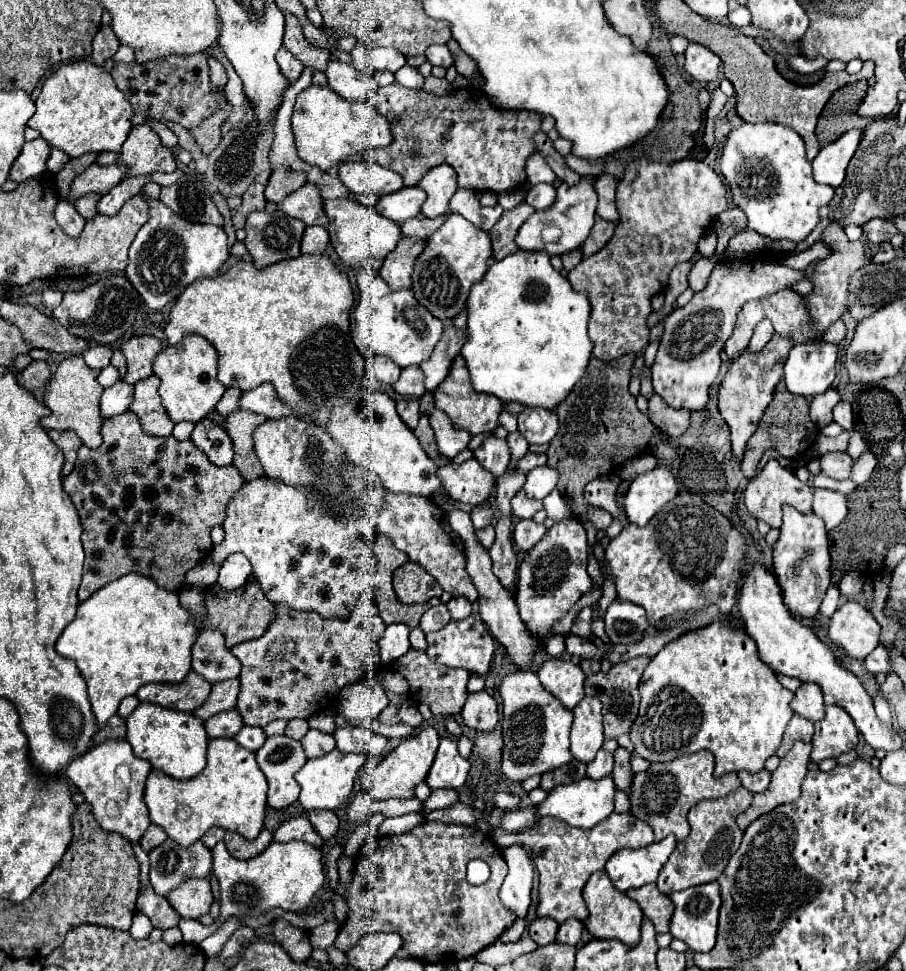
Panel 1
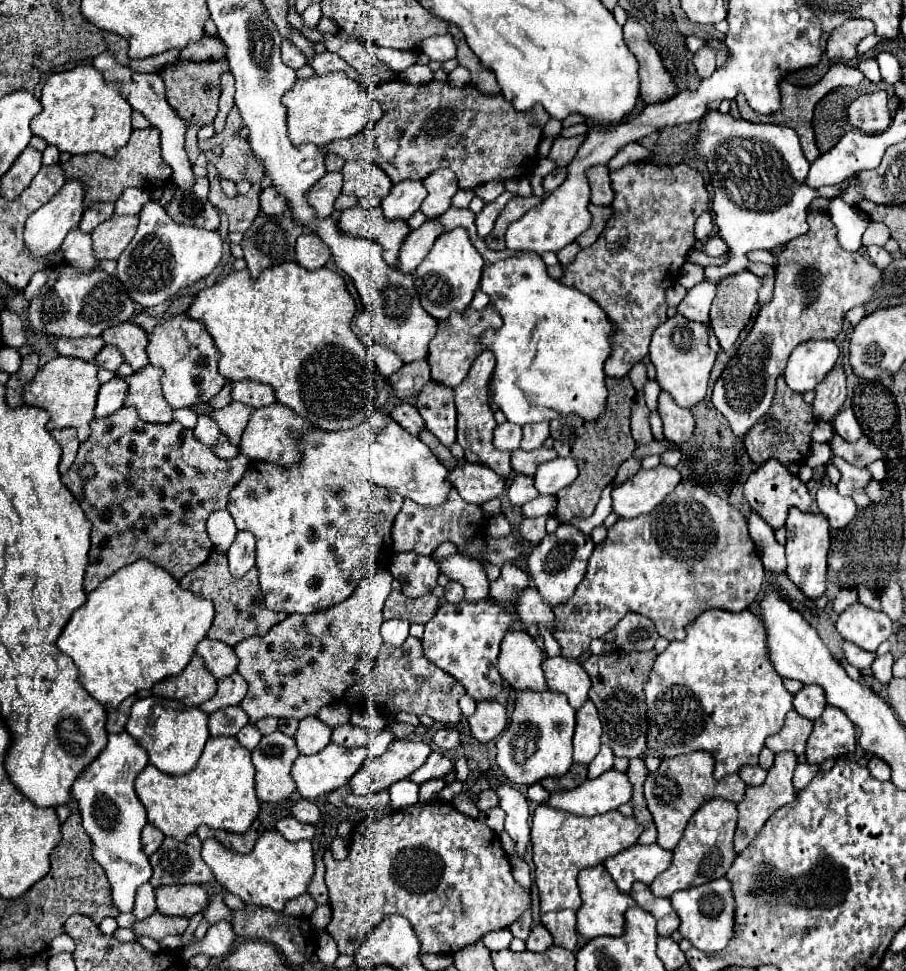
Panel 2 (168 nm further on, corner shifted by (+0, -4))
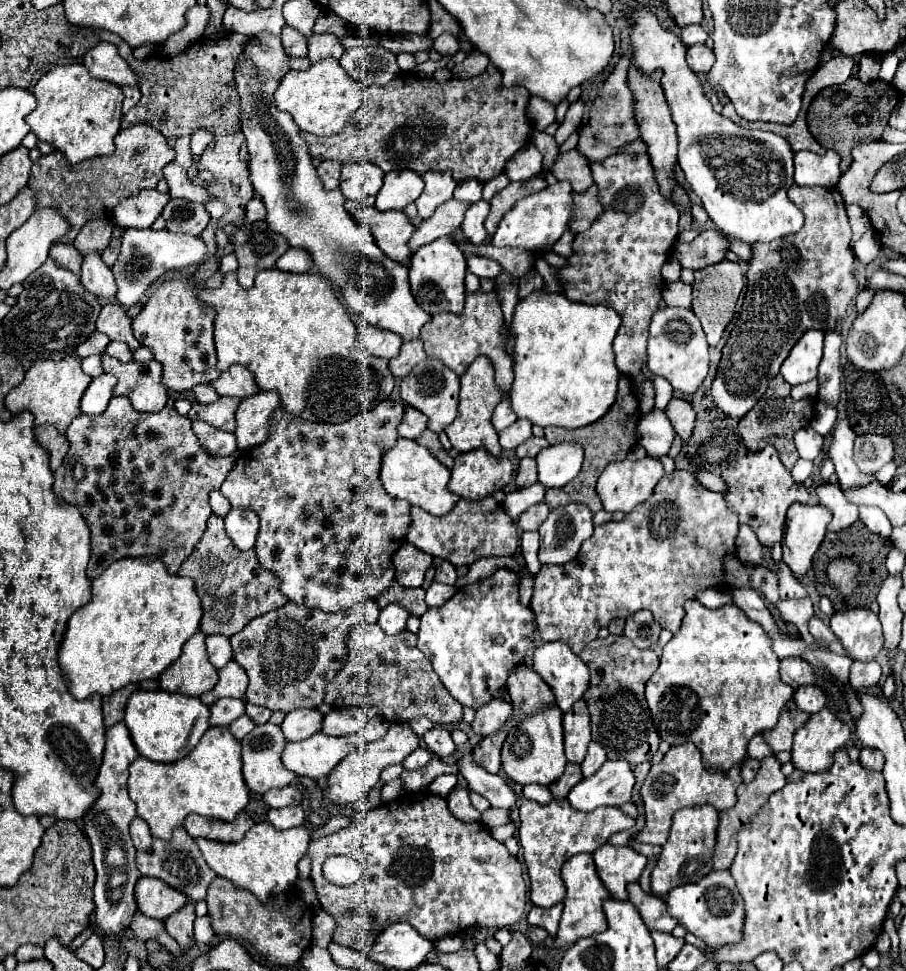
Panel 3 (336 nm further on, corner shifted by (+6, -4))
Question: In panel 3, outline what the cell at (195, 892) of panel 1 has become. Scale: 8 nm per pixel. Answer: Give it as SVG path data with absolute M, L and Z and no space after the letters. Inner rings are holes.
M139 877L135 885L135 901L139 911L143 911L147 917L163 921L165 917L177 913L183 905L187 905L189 899L185 897L185 893L179 893L159 879Z

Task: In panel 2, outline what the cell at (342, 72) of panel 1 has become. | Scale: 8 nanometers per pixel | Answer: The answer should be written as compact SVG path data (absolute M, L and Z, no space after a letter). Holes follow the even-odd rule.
M323 51L323 53L315 53L311 57L311 63L309 63L317 75L327 75L331 71L343 71L347 73L347 77L351 79L359 79L359 73L355 69L351 69L339 55L331 53L331 51Z

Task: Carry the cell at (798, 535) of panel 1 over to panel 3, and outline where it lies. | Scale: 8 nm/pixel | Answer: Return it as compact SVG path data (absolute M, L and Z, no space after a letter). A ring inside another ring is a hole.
M793 503L787 511L787 521L785 521L785 537L783 537L783 561L789 565L793 571L795 579L803 579L811 571L811 561L827 533L827 523L831 521L829 509L821 505L801 505Z

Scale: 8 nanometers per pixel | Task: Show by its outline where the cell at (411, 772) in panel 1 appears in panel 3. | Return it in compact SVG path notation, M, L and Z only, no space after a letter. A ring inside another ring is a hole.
M391 723L387 735L375 743L363 743L359 745L357 751L353 751L345 761L341 761L341 765L337 765L337 769L329 775L329 783L327 783L327 799L331 799L333 803L339 805L353 805L359 799L367 797L367 793L377 785L379 775L385 767L395 765L395 763L403 763L403 759L413 753L419 747L419 737L411 731L409 723Z

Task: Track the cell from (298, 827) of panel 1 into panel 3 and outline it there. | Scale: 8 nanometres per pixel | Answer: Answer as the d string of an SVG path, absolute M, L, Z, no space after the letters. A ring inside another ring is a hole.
M289 807L289 809L269 809L267 813L267 821L283 831L283 829L293 829L293 827L299 827L303 825L305 821L305 813L301 807Z

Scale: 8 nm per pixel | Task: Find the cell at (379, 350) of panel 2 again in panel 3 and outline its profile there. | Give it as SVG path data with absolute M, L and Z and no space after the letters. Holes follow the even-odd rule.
M365 321L357 323L357 333L361 337L363 347L367 349L369 355L373 357L381 357L381 359L395 359L401 351L401 337L397 337L395 333L385 333L381 329L373 329L371 325L365 325Z

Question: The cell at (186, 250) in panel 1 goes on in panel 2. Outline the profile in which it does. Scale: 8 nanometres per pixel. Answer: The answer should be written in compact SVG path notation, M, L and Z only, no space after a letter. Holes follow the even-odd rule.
M151 201L143 207L139 215L139 227L135 237L117 259L117 277L135 303L143 307L153 307L167 301L179 289L207 277L215 269L219 259L221 237L217 231L179 225L171 221L171 217L157 201Z

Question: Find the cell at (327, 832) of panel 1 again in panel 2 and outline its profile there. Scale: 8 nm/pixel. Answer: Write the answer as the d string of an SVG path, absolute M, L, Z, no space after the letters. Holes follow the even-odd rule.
M299 799L293 807L291 807L291 815L301 821L301 823L311 823L315 825L319 821L319 809L315 803L307 801L307 799Z

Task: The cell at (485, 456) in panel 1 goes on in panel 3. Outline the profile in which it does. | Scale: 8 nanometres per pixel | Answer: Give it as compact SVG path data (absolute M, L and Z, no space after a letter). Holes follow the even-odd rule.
M503 399L497 407L495 407L495 411L493 411L493 417L491 417L491 423L493 423L493 427L495 427L495 431L503 431L503 429L507 429L509 425L513 425L517 421L517 417L515 417L515 413L509 409L509 401L507 399Z

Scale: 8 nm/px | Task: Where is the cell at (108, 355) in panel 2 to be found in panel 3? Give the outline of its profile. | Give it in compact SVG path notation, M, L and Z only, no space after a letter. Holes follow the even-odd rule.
M111 341L107 345L107 349L105 349L105 355L113 357L113 359L117 359L121 363L129 363L131 357L133 357L133 353L129 351L129 347L125 343L119 343L119 341Z

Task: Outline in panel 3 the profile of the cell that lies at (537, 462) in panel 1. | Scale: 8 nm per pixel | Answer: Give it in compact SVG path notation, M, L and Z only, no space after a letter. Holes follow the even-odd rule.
M531 437L529 441L525 441L523 445L519 445L517 449L515 449L515 457L517 459L525 459L525 457L537 457L537 453L541 451L541 449L545 449L549 443L547 443L547 439L545 437Z

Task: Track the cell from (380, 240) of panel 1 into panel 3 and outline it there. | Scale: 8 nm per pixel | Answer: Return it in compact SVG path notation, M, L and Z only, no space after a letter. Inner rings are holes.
M363 207L353 213L355 221L363 227L367 227L375 241L377 247L391 257L397 263L405 263L411 257L411 251L407 249L407 241L415 229L415 225L407 219L407 215L401 211L389 211L381 213L375 207Z

